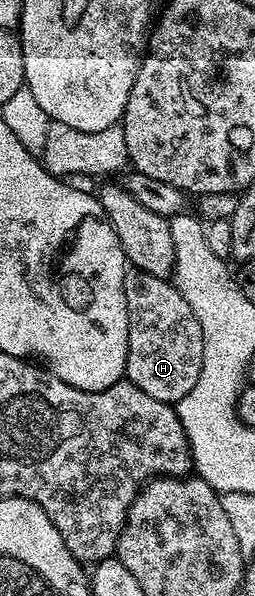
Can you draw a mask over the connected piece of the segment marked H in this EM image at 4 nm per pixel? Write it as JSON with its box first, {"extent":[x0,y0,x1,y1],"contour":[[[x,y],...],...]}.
{"extent":[123,266,203,404],"contour":[[[130,266],[126,270],[123,293],[127,297],[129,314],[125,379],[157,401],[176,404],[191,391],[191,385],[195,385],[199,377],[203,357],[203,333],[199,329],[199,321],[195,321],[195,313],[191,313],[191,305],[183,301],[183,297],[177,293],[176,287],[169,279],[160,279],[139,267]]]}

